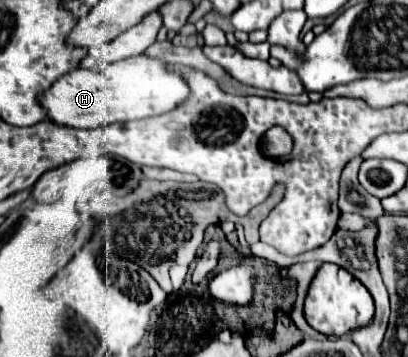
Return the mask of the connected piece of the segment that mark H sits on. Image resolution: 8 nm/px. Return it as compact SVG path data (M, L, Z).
M135 55L117 63L99 63L93 69L79 67L69 71L37 99L47 111L47 121L73 129L93 129L101 125L163 115L175 109L187 97L189 87L185 79L177 73L171 73L167 63L149 59L145 55Z

